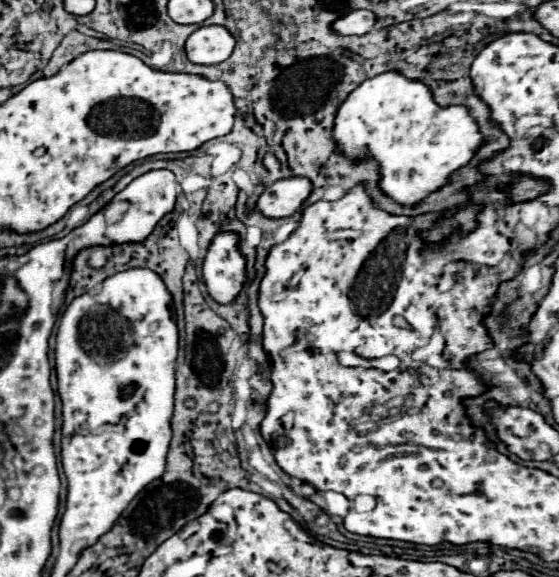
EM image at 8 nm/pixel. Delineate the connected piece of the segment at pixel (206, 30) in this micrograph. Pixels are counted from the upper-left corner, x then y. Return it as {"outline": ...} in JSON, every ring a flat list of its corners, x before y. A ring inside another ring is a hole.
{"outline":[[220,25,198,27,184,43,186,57,198,65,216,65,232,55,236,41]]}

